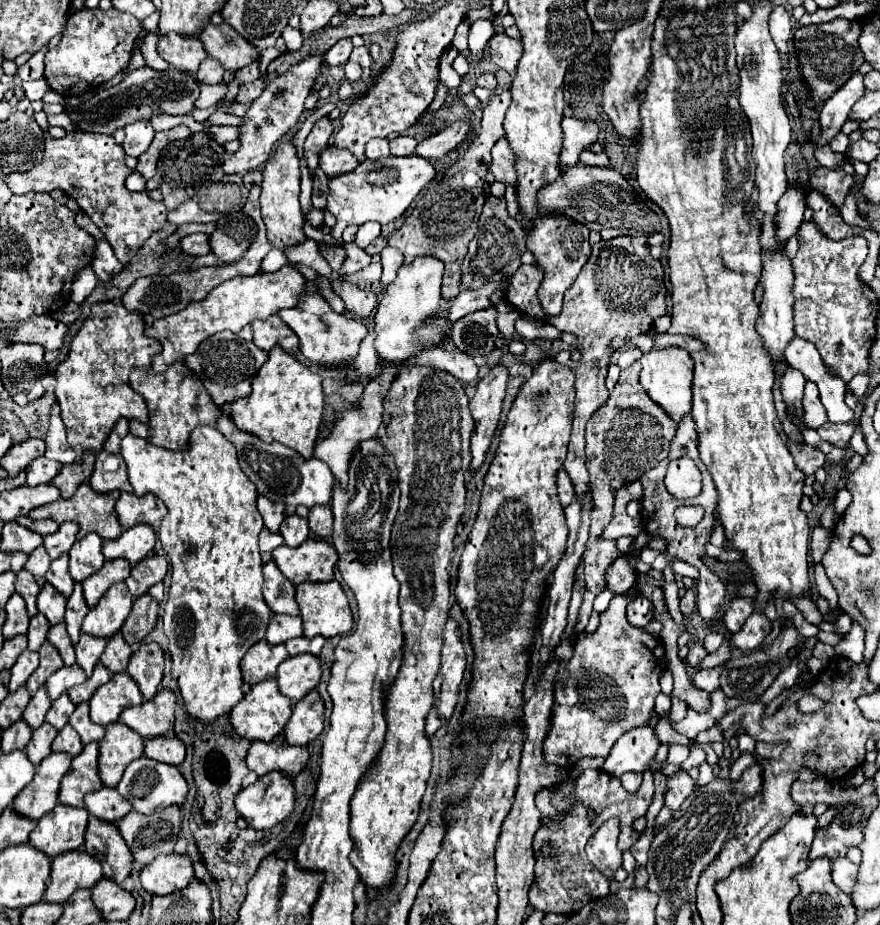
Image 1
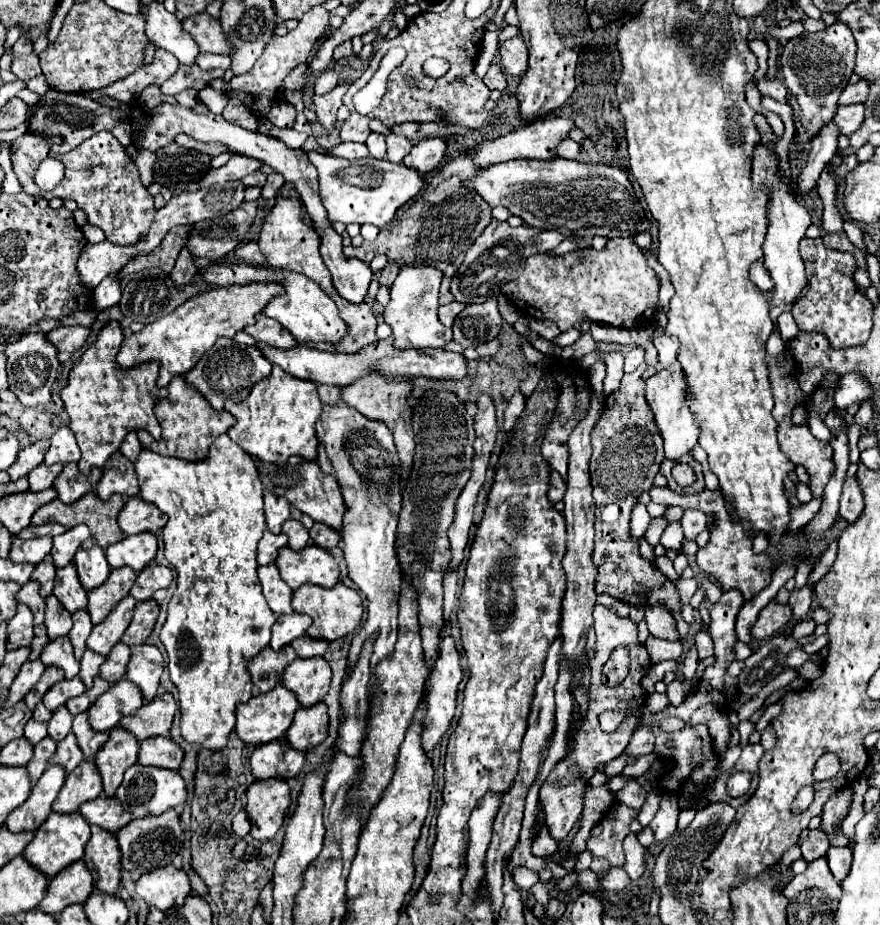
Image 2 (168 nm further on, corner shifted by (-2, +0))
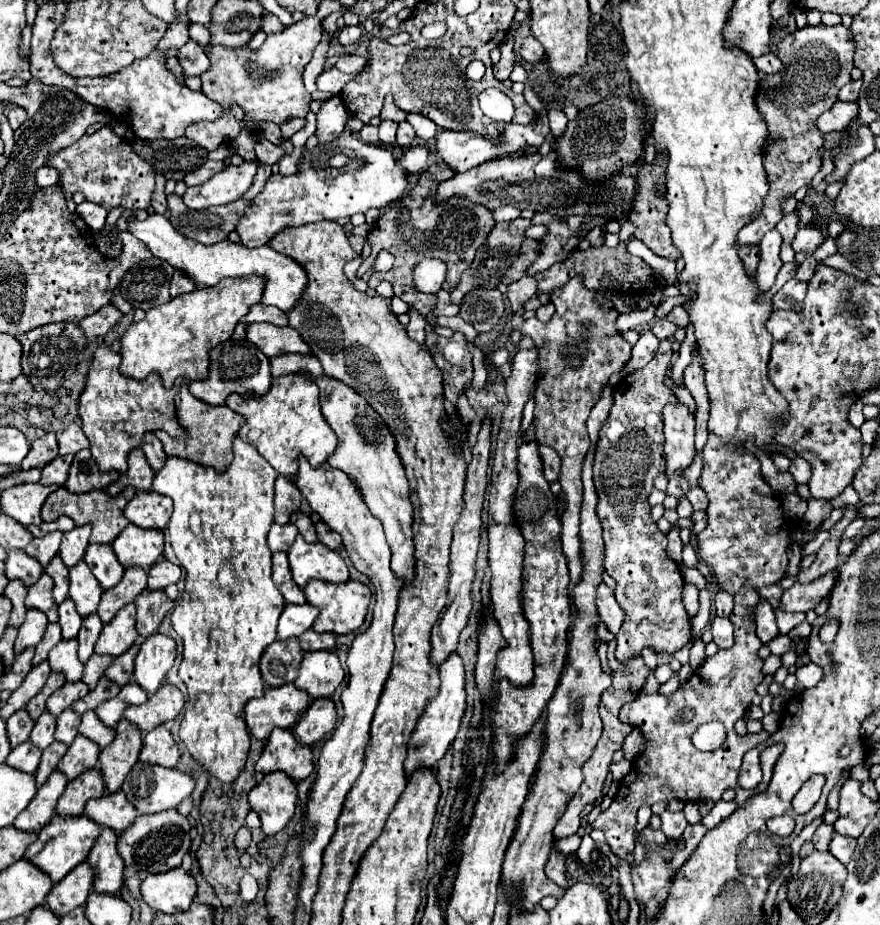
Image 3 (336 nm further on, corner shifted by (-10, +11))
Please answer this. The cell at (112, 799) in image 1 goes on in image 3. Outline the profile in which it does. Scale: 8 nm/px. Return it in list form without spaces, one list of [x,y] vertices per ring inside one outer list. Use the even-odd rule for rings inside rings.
[[[114,792],[114,794],[104,794],[102,798],[88,800],[84,814],[92,818],[100,826],[108,826],[116,830],[116,834],[124,832],[138,816],[136,808],[128,804],[124,792]]]

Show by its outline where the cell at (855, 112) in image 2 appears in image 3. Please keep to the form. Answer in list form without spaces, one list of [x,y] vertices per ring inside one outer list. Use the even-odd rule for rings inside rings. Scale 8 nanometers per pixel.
[[[838,100],[824,116],[818,118],[818,128],[828,134],[834,130],[846,130],[852,120],[858,118],[858,102],[842,102]]]

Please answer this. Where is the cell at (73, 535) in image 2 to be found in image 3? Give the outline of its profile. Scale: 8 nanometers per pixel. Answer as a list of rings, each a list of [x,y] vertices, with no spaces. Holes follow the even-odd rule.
[[[90,524],[76,526],[72,532],[66,532],[62,536],[60,558],[64,560],[64,564],[68,568],[76,566],[84,558],[84,550],[88,546],[88,538],[90,538]]]

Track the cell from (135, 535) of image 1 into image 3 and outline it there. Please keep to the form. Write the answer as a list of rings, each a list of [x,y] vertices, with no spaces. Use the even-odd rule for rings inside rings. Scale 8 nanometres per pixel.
[[[130,524],[118,534],[112,548],[124,568],[128,566],[150,568],[164,550],[164,534],[162,530],[138,528]]]

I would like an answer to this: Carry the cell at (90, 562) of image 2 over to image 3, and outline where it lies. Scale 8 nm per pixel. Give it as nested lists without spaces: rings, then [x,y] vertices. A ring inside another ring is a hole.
[[[90,544],[86,548],[84,562],[100,582],[104,590],[116,586],[124,574],[124,566],[118,562],[112,546],[106,544]]]

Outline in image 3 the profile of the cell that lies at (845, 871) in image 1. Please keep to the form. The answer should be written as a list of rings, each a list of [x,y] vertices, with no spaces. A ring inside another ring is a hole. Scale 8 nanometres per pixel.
[[[832,834],[832,842],[830,842],[830,848],[828,852],[832,856],[836,856],[842,864],[848,864],[848,860],[852,858],[852,852],[854,852],[854,846],[856,846],[856,838],[850,838],[850,836],[842,836],[842,834]]]

